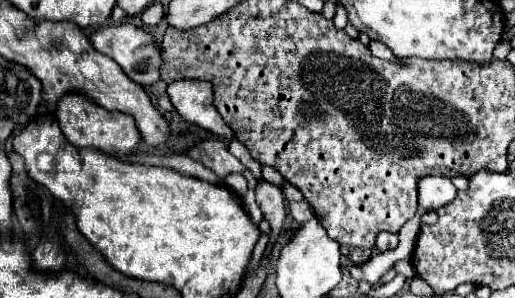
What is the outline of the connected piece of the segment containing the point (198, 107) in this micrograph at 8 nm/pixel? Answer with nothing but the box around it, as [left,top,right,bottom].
[167,80,233,140]

